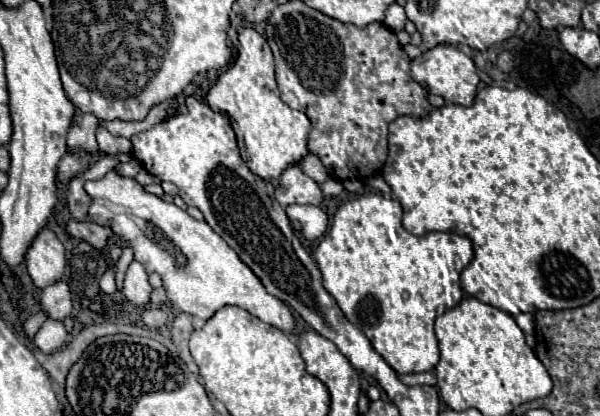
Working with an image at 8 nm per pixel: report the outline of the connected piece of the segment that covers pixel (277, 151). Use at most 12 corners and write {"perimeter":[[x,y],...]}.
{"perimeter":[[240,30],[206,100],[248,168],[280,178],[308,156],[310,120],[282,102],[274,58]]}

